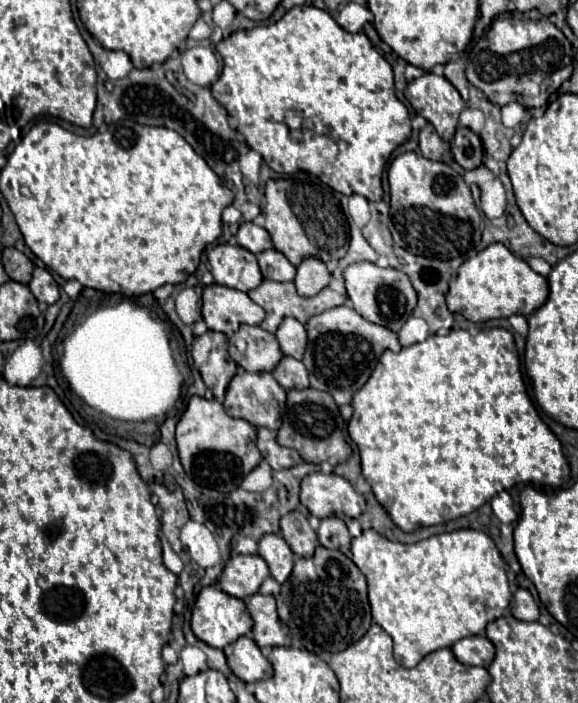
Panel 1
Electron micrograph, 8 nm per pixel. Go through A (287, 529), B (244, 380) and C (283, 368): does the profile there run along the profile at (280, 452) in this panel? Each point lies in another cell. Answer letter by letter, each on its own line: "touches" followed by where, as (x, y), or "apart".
A: apart
B: touches (266, 428)
C: apart

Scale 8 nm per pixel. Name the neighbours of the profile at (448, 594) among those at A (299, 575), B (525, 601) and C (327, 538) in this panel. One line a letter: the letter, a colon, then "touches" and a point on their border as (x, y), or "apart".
A: touches (366, 584)
B: touches (510, 602)
C: touches (349, 547)

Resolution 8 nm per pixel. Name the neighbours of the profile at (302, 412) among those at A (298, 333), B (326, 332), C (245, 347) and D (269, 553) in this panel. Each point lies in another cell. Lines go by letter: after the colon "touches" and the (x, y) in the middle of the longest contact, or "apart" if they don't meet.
A: apart
B: touches (326, 392)
C: apart
D: apart

